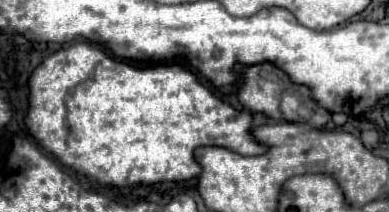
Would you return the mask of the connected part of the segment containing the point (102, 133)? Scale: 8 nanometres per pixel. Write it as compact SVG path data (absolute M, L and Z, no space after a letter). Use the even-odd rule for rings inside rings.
M77 42L77 44L71 44L69 48L57 50L49 58L45 58L37 66L37 70L31 74L29 88L31 88L31 98L29 98L29 112L27 112L25 122L27 122L27 129L30 135L37 140L40 146L43 146L47 150L48 154L53 155L53 157L60 161L63 167L75 172L83 172L85 176L97 180L99 184L109 184L109 186L125 188L125 186L133 186L133 184L185 182L185 180L197 178L201 174L201 170L203 170L201 164L195 160L195 148L199 148L199 146L223 146L223 148L231 148L231 150L235 150L235 152L239 152L243 156L257 156L257 154L265 154L269 150L265 144L261 144L251 134L251 112L247 112L247 110L235 110L231 104L223 102L207 84L203 84L199 80L199 76L195 72L191 72L189 68L185 68L181 64L157 64L157 66L139 68L139 66L133 66L129 62L117 60L113 56L105 56L101 60L101 50L95 44L91 44L91 42Z

